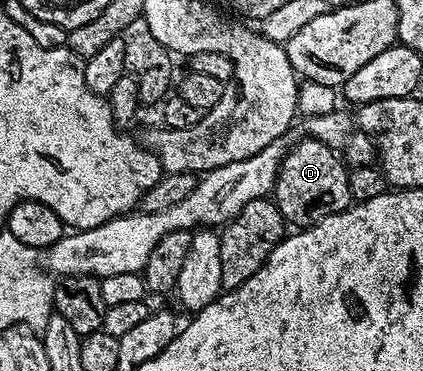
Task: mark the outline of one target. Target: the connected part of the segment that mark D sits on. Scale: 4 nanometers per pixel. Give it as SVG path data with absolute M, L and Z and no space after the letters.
M318 139L302 140L302 143L294 142L285 152L285 160L277 170L277 184L271 192L286 224L297 229L314 227L335 213L348 211L354 202L349 188L350 168L345 166L342 156L338 152L336 155L330 144L320 143Z

